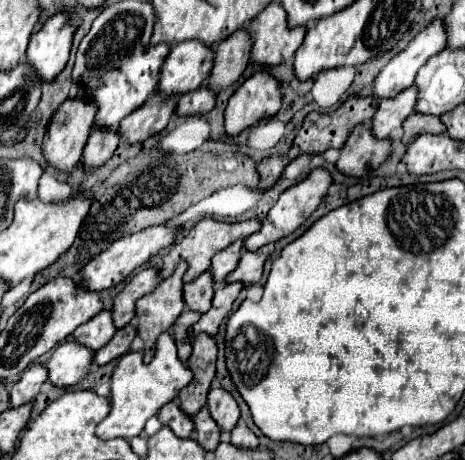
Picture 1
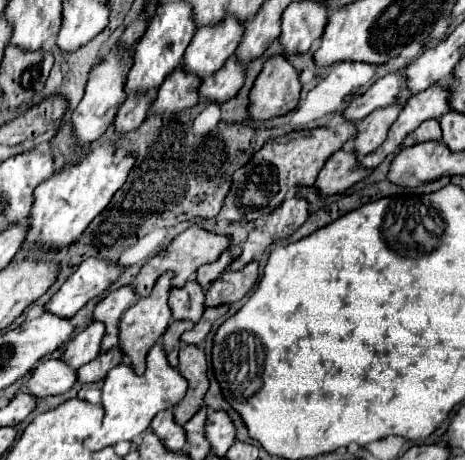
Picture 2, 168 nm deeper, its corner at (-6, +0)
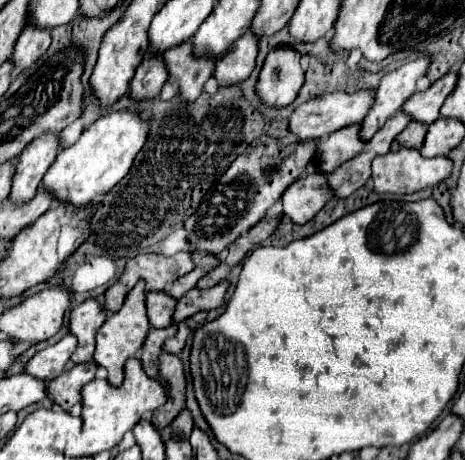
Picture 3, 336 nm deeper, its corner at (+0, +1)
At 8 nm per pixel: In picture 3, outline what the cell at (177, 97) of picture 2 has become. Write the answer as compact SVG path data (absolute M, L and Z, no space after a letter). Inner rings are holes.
M192 41L168 49L164 53L164 61L168 65L170 77L180 81L180 93L188 101L194 101L202 93L202 85L212 77L216 63L208 61L208 57L204 57L204 61L192 57Z

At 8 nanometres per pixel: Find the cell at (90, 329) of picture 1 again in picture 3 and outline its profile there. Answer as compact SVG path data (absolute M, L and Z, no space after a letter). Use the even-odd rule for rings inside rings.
M66 335L62 341L58 341L52 347L46 347L44 351L36 353L28 365L24 367L24 373L40 379L40 381L50 381L58 375L62 375L68 367L70 355L76 349L76 337Z

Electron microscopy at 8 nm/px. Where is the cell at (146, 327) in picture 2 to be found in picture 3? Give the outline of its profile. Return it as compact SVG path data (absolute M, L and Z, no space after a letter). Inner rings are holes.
M138 281L130 291L128 297L124 299L124 305L120 311L112 313L110 317L106 317L104 325L98 329L96 333L96 349L94 349L94 361L100 367L106 367L108 371L108 383L112 387L118 387L124 381L124 361L134 357L140 351L140 345L144 343L150 323L146 317L146 291L144 291L144 281Z

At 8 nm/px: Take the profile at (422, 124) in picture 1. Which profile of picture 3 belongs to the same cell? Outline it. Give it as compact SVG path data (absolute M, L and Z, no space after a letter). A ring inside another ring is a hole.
M412 121L408 123L408 127L392 141L392 149L400 149L400 147L410 147L410 149L420 149L424 143L424 135L426 135L426 125Z

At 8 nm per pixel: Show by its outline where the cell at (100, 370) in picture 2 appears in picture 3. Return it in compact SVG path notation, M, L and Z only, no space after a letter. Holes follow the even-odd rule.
M88 361L88 363L80 363L80 365L74 365L70 369L70 373L62 373L60 377L52 379L46 383L46 393L48 397L60 405L64 411L68 411L74 403L80 401L80 389L94 379L94 373L96 373L96 365L94 361Z

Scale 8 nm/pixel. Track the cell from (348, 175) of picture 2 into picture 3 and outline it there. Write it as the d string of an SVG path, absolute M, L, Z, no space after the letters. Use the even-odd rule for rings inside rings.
M314 171L306 177L294 181L282 193L282 219L288 217L296 225L308 223L330 199L330 189L326 183L326 175Z

